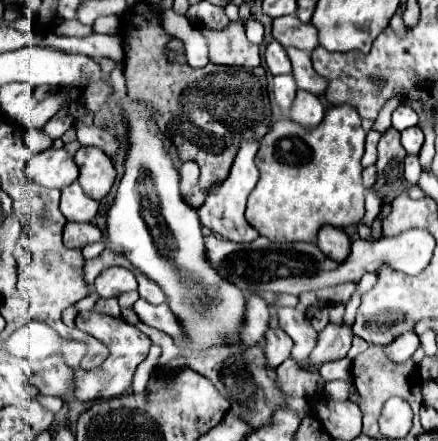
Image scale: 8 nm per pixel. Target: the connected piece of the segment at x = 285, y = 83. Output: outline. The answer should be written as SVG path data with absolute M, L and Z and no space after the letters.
M291 74L275 76L275 98L277 98L283 112L287 112L289 106L293 104L295 92L297 92L297 84L295 84L295 78Z

